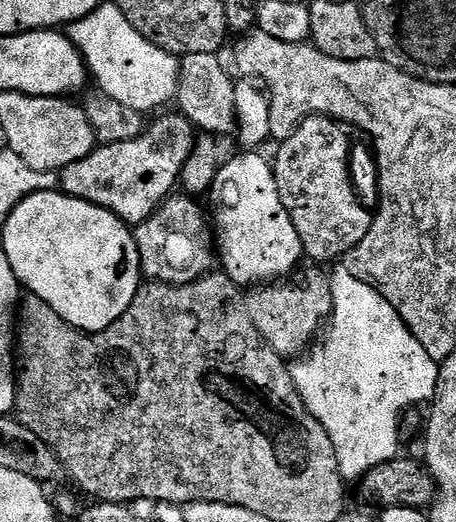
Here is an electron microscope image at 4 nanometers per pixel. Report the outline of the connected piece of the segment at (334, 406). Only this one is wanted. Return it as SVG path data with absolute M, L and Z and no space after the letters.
M336 267L336 272L330 273L331 289L333 290L333 310L331 311L331 318L326 325L325 331L321 338L316 339L315 343L311 345L309 351L298 357L290 365L291 377L297 386L299 396L305 402L305 406L313 414L313 418L317 418L317 422L321 422L321 426L325 426L325 430L329 434L329 438L333 442L333 450L337 450L337 466L341 470L344 481L355 482L362 481L363 475L369 470L373 470L373 466L381 466L381 462L389 462L396 459L400 455L401 445L398 440L398 424L404 411L419 406L419 403L428 403L435 397L437 382L439 381L439 365L440 363L431 358L426 353L425 348L421 346L421 342L404 338L399 340L399 332L401 334L407 332L407 327L402 318L397 314L397 310L393 310L393 306L385 298L381 298L381 294L377 294L377 290L373 290L373 286L369 286L365 282L361 282L361 278L353 278L353 274L349 274L346 268Z

